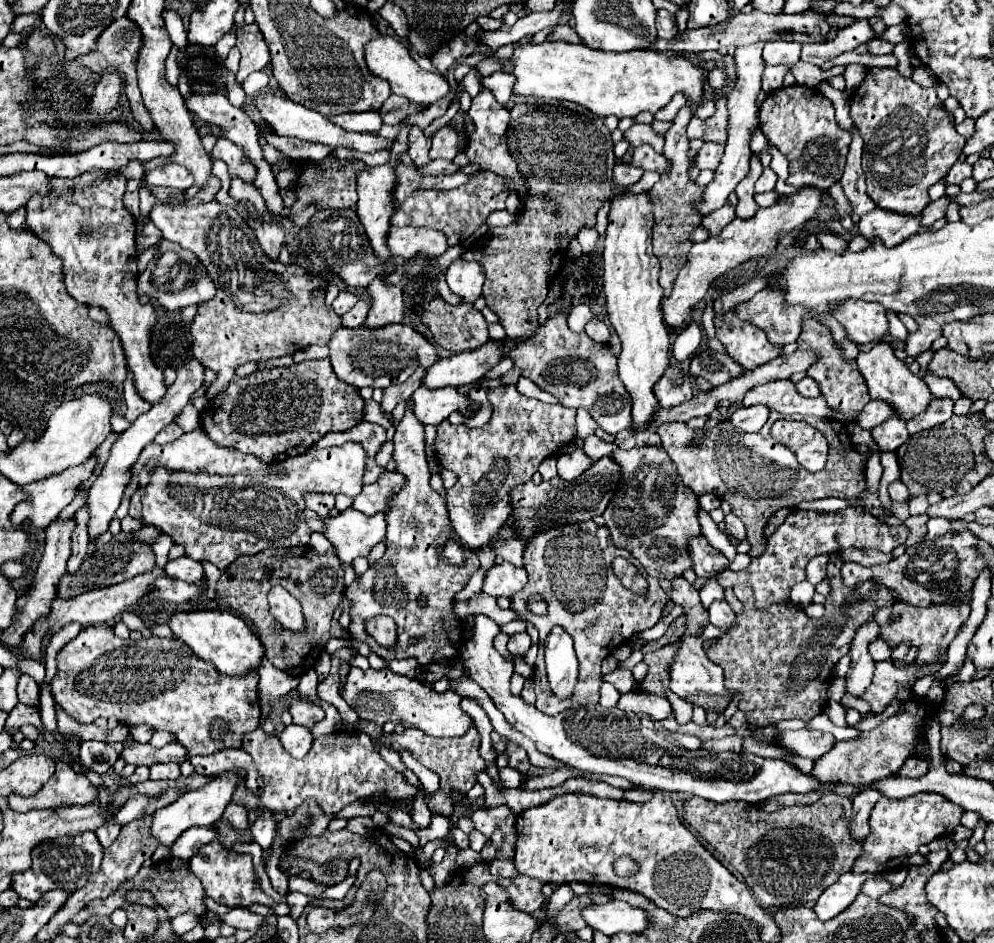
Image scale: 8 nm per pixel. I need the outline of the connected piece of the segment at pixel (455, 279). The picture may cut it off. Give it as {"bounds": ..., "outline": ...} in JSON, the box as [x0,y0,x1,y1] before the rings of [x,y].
{"bounds":[446,258,484,302],"outline":[[[456,258],[456,262],[452,262],[446,270],[446,282],[462,302],[474,302],[482,296],[484,270],[476,262]]]}

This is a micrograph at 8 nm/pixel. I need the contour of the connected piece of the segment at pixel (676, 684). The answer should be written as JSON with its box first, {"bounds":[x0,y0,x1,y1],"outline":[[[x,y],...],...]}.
{"bounds":[670,624,728,698],"outline":[[[708,624],[701,636],[684,638],[680,646],[680,654],[676,654],[676,662],[672,662],[670,688],[680,698],[690,694],[716,694],[728,696],[728,688],[724,684],[724,670],[714,664],[702,646],[706,639],[719,638],[724,633]]]}

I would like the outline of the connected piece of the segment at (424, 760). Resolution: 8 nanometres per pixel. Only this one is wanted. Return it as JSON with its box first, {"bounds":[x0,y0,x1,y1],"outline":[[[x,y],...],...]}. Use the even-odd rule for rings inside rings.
{"bounds":[380,724,486,816],"outline":[[[474,724],[460,738],[432,738],[432,736],[424,734],[422,730],[406,728],[402,734],[396,734],[396,732],[384,734],[380,738],[380,742],[390,746],[390,748],[394,748],[398,754],[404,752],[404,750],[410,750],[410,754],[420,764],[424,764],[428,770],[434,770],[440,776],[440,788],[434,794],[430,794],[430,796],[424,792],[424,800],[426,800],[430,810],[434,810],[438,814],[444,814],[444,816],[452,816],[456,806],[458,806],[456,800],[454,800],[454,792],[460,794],[462,798],[466,798],[470,788],[476,784],[476,774],[486,770],[486,762],[480,758],[480,752],[478,752],[478,748],[480,748],[480,734],[478,734]]]}

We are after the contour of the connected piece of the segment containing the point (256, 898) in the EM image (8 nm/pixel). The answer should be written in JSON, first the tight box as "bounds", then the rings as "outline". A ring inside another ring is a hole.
{"bounds":[190,842,288,916],"outline":[[[212,842],[208,846],[202,846],[202,850],[190,860],[190,872],[200,878],[202,886],[206,890],[206,896],[214,898],[218,904],[224,904],[228,908],[266,904],[268,907],[273,907],[277,916],[288,914],[286,902],[274,902],[256,884],[256,880],[254,880],[254,868],[252,868],[252,856],[250,854],[234,854],[234,852],[226,850],[224,846],[220,846],[220,842]]]}

